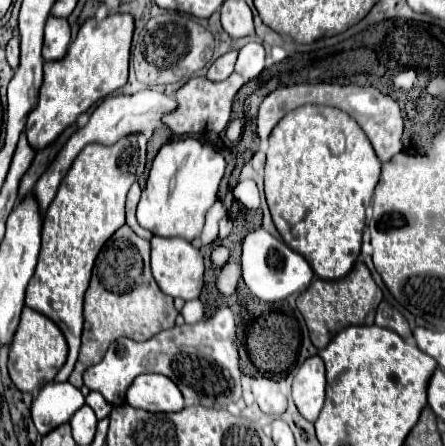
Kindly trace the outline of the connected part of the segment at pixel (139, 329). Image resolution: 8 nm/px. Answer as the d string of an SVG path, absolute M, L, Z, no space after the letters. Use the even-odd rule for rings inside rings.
M127 224L121 226L107 240L107 244L103 246L103 250L95 262L93 278L85 292L83 316L85 319L83 344L81 344L81 352L79 352L75 370L69 376L69 382L75 388L83 386L83 372L89 366L101 362L109 344L115 342L117 338L127 336L131 340L143 342L143 340L155 336L157 332L175 326L177 310L173 308L173 298L159 290L159 286L149 270L149 240L135 236L135 232L131 232L131 228Z

